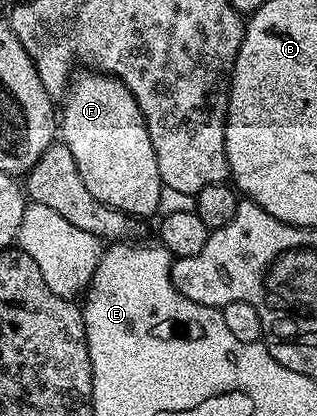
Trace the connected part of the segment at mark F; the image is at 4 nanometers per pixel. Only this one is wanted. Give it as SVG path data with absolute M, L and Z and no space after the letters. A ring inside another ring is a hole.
M98 69L90 70L80 70L72 78L62 100L61 141L73 153L81 181L97 201L127 215L148 217L158 209L165 188L143 114L122 81Z

